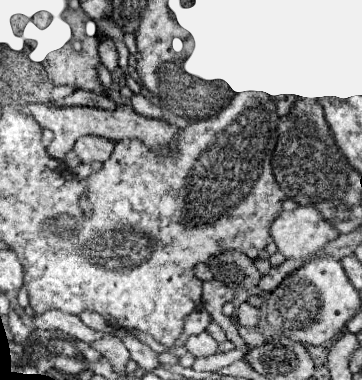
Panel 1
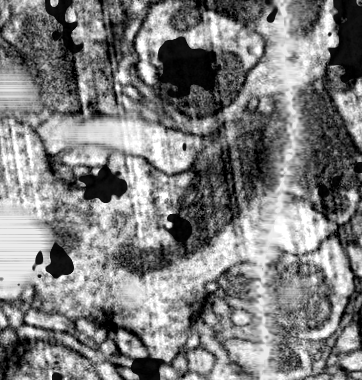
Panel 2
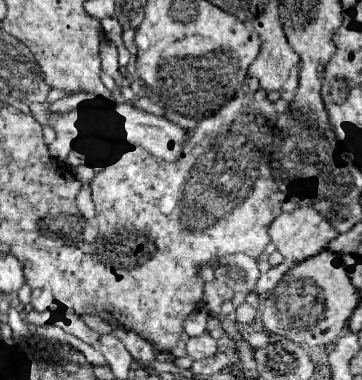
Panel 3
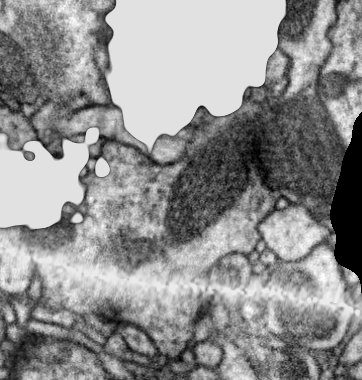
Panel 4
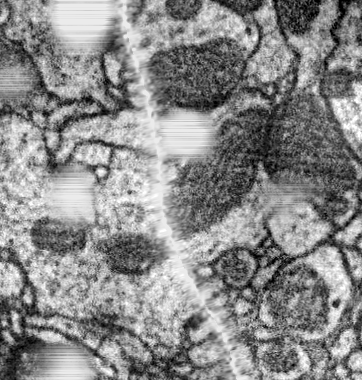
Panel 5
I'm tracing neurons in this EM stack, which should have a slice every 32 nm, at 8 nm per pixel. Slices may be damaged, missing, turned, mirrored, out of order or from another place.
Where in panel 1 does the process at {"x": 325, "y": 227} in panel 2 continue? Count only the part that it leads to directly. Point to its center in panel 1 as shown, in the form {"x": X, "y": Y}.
{"x": 300, "y": 234}

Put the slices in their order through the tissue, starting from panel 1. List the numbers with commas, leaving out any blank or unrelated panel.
1, 3, 5, 4, 2

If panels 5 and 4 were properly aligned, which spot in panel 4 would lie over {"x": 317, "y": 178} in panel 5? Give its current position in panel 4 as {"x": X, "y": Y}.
{"x": 311, "y": 182}

